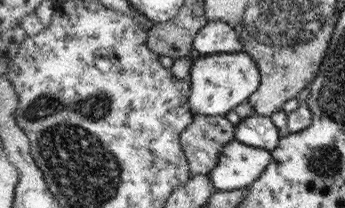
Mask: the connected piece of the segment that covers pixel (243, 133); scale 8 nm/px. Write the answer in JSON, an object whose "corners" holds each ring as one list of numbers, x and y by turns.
{"corners":[[254,114,240,120,236,126,235,140,254,147,266,148,271,152,281,141,281,137,270,117]]}

